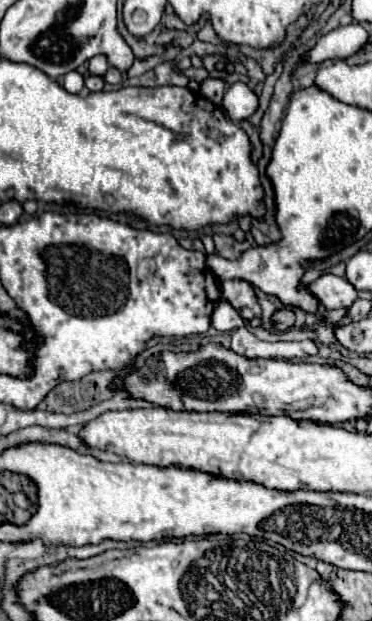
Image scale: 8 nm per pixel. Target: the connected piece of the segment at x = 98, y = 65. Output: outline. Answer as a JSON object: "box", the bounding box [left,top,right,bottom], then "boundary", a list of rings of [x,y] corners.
{"box":[89,56,107,76],"boundary":[[[95,56],[89,60],[89,72],[95,76],[103,76],[107,72],[107,60],[103,56]]]}

